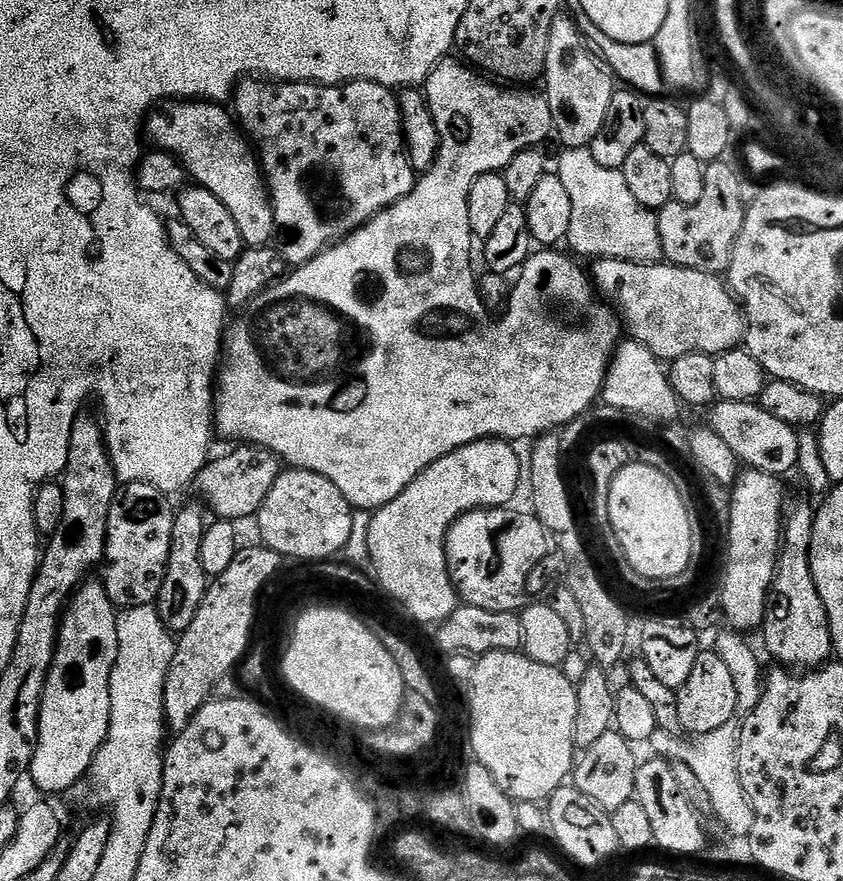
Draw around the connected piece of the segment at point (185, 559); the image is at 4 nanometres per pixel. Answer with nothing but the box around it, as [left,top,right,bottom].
[155,504,210,634]

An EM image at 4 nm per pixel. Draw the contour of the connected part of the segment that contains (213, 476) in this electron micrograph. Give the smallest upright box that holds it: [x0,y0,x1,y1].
[194,446,282,522]

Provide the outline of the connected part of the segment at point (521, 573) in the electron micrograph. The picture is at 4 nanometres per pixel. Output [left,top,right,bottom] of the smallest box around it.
[446,506,550,613]

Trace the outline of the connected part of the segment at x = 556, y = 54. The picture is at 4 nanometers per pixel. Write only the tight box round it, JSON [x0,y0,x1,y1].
[542,15,618,148]

